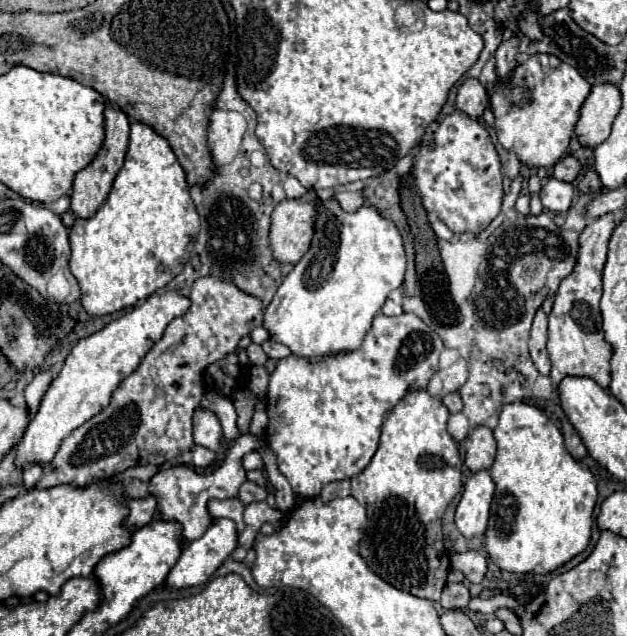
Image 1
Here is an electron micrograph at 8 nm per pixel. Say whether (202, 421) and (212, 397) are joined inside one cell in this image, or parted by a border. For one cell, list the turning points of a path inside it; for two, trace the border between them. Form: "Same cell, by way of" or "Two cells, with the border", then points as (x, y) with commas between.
Two cells, with the border (202, 407), (205, 410), (210, 410), (211, 412), (213, 412), (213, 414), (215, 414), (215, 416), (217, 416), (219, 422), (221, 423), (225, 440)

